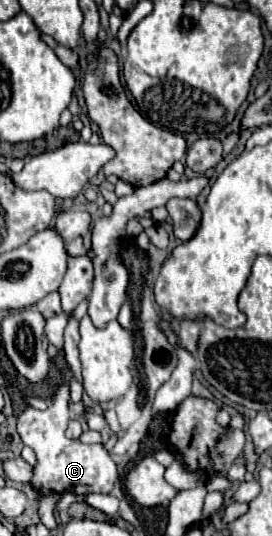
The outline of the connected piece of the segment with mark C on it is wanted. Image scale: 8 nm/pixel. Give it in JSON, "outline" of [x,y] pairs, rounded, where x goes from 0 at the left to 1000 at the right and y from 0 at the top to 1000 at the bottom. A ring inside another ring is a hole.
{"outline":[[[232,715],[210,733],[195,737],[188,759],[165,767],[136,767],[99,759],[63,778],[63,808],[85,830],[107,830],[129,849],[136,864],[121,868],[121,894],[107,897],[114,912],[151,927],[151,916],[210,916],[210,920],[276,920],[276,924],[327,924],[327,920],[408,920],[423,897],[438,894],[438,879],[408,845],[364,830],[305,830],[298,823],[246,819],[239,800],[254,789],[254,715]]]}

